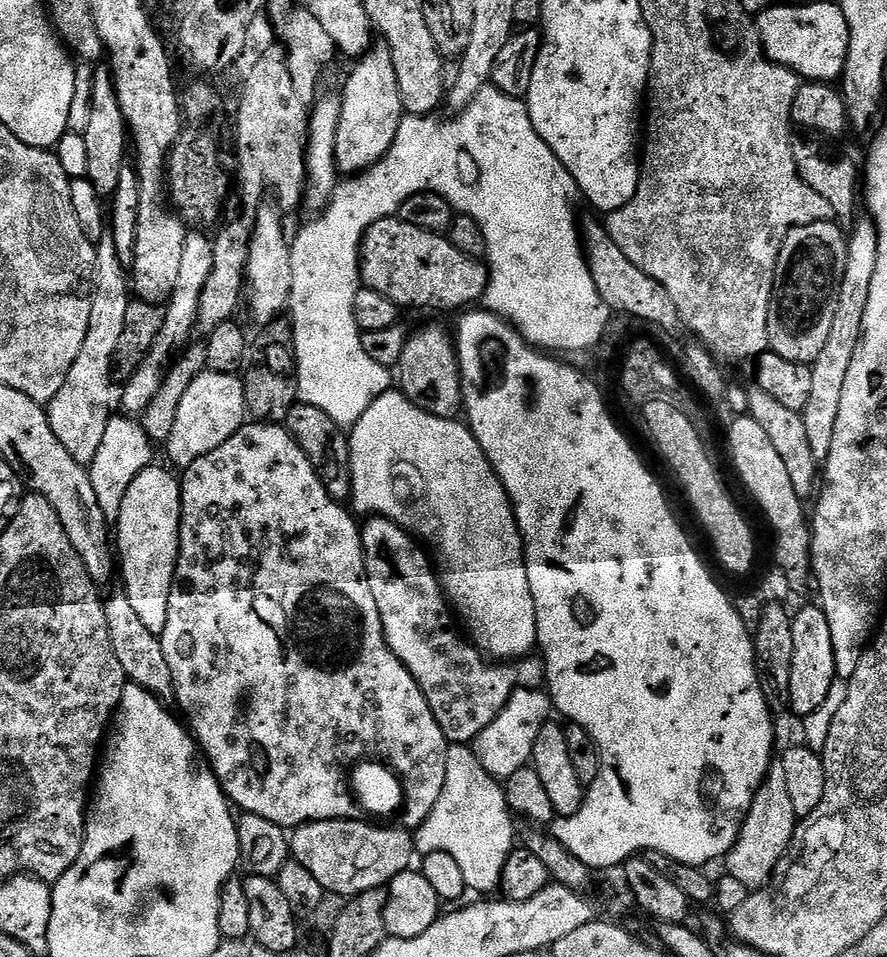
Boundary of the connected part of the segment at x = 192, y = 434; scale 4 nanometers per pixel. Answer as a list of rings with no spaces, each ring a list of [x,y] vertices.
[[[206,370],[194,378],[194,383],[186,389],[182,403],[178,406],[178,415],[174,422],[174,431],[166,445],[168,456],[180,470],[188,468],[198,458],[218,450],[238,429],[244,427],[248,416],[248,403],[243,379],[231,372]]]

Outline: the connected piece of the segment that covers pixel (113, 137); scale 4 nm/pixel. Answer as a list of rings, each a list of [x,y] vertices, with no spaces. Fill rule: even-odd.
[[[107,67],[95,69],[92,77],[92,97],[89,106],[89,118],[82,138],[86,142],[86,154],[90,157],[90,166],[86,179],[98,190],[102,198],[111,198],[116,195],[122,170],[130,156],[130,133],[128,123],[124,120],[122,106],[116,97],[116,87],[112,81],[111,71]]]

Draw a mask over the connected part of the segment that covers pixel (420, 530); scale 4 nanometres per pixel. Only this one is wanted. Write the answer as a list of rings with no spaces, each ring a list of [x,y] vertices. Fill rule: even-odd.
[[[389,390],[352,425],[348,445],[352,463],[351,511],[364,518],[385,516],[427,545],[449,605],[459,619],[464,619],[471,643],[485,656],[496,662],[511,662],[529,655],[537,647],[536,607],[526,574],[524,539],[510,498],[467,423],[438,418],[414,406],[403,392]]]

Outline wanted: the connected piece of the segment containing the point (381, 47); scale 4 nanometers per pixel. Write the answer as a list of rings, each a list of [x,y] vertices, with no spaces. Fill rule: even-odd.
[[[373,43],[372,49],[351,67],[352,73],[344,84],[340,99],[342,114],[336,135],[336,167],[341,173],[348,172],[344,174],[359,174],[373,168],[390,150],[405,111],[388,43]]]

